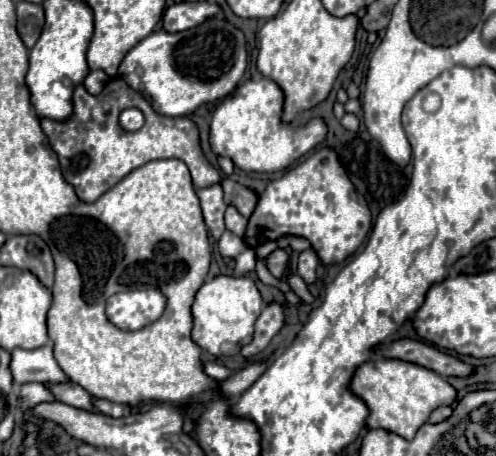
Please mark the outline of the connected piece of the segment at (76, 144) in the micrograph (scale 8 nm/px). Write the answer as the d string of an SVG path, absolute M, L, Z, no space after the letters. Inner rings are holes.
M114 78L114 82L108 82L102 94L98 96L90 96L86 88L80 84L74 88L72 104L74 110L68 120L40 118L40 126L48 136L54 152L58 154L64 180L70 186L74 186L76 196L82 202L98 200L108 188L120 182L128 172L158 158L178 158L186 162L196 188L206 188L220 182L220 172L204 158L200 150L196 124L188 118L168 118L168 116L160 116L158 112L152 112L148 100L144 100L136 90L128 88L124 80ZM132 106L142 110L146 116L144 126L136 132L124 130L118 120L120 112Z

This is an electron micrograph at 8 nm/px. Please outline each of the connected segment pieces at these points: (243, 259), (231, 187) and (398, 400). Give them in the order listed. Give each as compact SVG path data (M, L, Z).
M247 248L235 258L234 274L241 276L255 270L256 253L252 248Z
M224 178L222 182L224 188L224 200L232 206L236 206L240 210L240 214L244 214L246 218L252 216L252 212L256 210L256 194L250 192L246 186L232 182L230 178Z
M372 358L356 368L350 384L350 392L366 402L370 410L370 418L366 420L368 428L382 428L402 436L404 440L412 440L416 430L428 422L428 416L434 408L442 404L452 404L456 398L456 390L448 384L448 380L428 368L422 368L404 360L384 360Z

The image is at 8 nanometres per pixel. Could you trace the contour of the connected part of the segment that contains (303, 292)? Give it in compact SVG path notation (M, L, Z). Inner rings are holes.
M292 274L292 276L288 278L288 282L290 282L292 290L294 290L294 292L296 292L296 294L298 294L298 296L300 296L300 298L306 302L306 304L312 304L312 302L315 300L314 296L312 296L312 294L309 292L306 282L304 282L302 278L298 278L298 276L294 276L294 274Z

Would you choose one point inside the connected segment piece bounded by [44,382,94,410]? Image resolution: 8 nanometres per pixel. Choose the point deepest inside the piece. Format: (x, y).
(70, 393)

